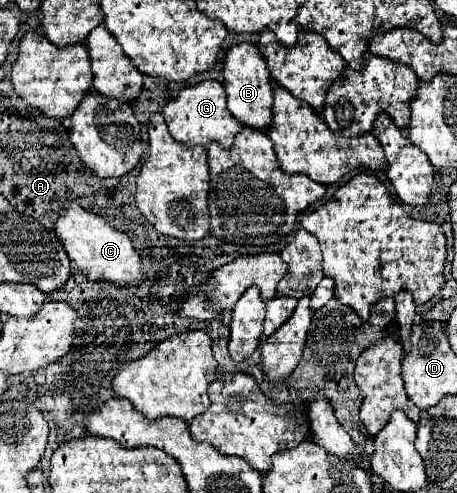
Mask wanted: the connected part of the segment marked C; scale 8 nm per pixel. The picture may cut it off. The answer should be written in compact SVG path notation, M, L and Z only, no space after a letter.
M69 201L65 207L65 213L61 213L55 223L55 233L59 235L69 259L77 265L77 269L87 273L87 277L93 281L105 279L119 287L137 285L145 279L145 273L141 269L141 257L123 231L111 227L103 217L87 213L75 201Z

